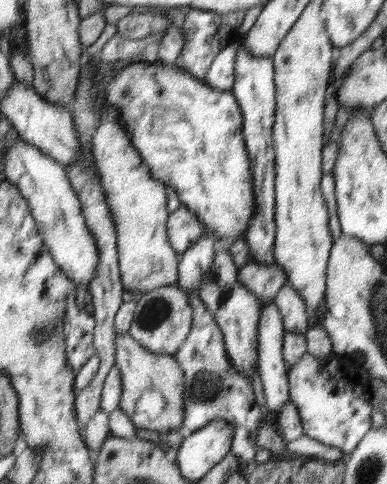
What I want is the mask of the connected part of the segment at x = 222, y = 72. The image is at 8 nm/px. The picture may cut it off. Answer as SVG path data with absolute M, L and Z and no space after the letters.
M239 42L224 43L223 49L212 61L203 81L212 88L230 91L235 73L235 60L239 50Z

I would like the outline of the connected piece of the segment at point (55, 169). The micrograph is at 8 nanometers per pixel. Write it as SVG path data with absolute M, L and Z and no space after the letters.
M13 130L12 134L13 144L2 160L2 172L6 176L6 181L16 185L28 201L45 245L52 251L53 259L65 275L76 285L89 285L97 272L100 250L85 220L80 196L69 180L68 169L62 162L54 160L52 156L38 149L38 146L18 137L16 130Z

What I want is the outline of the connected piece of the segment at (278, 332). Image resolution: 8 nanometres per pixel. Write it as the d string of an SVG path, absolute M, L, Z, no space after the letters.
M269 301L269 304L262 307L258 330L259 359L257 370L264 387L265 406L268 410L272 410L278 415L279 410L289 401L290 372L287 368L287 362L283 359L283 336L286 330L280 311L273 301Z

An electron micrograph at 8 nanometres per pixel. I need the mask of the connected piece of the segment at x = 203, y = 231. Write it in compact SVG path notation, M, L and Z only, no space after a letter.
M180 205L178 210L171 212L167 220L167 236L170 247L181 258L190 245L194 245L202 235L214 236L212 230L206 227L188 207Z

